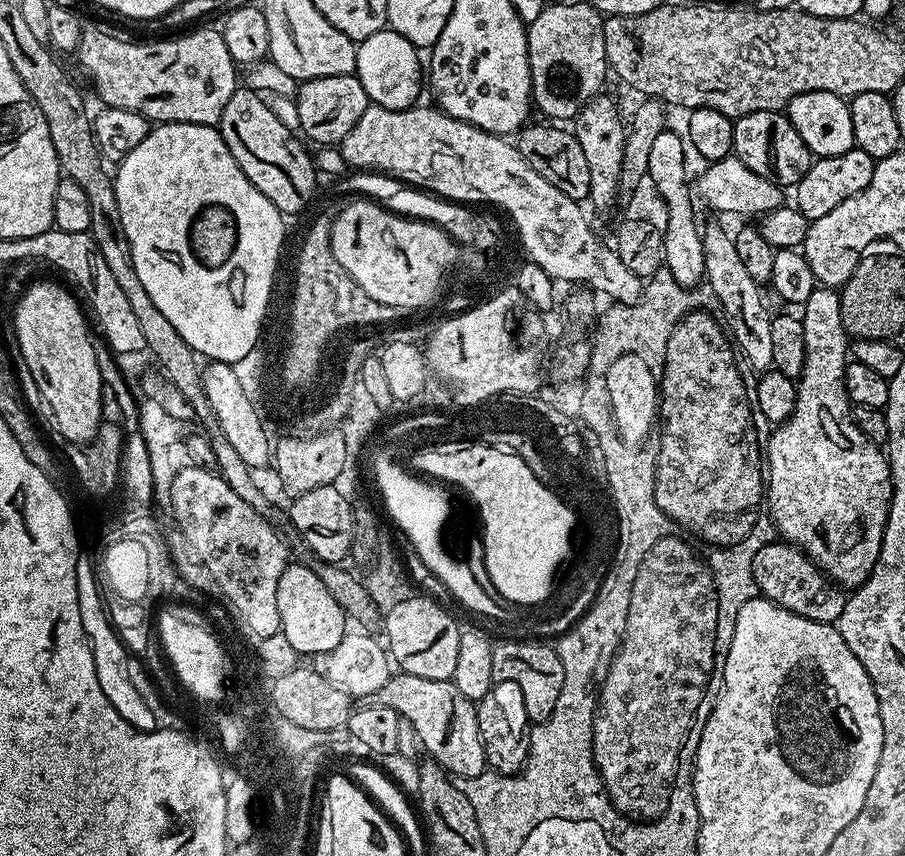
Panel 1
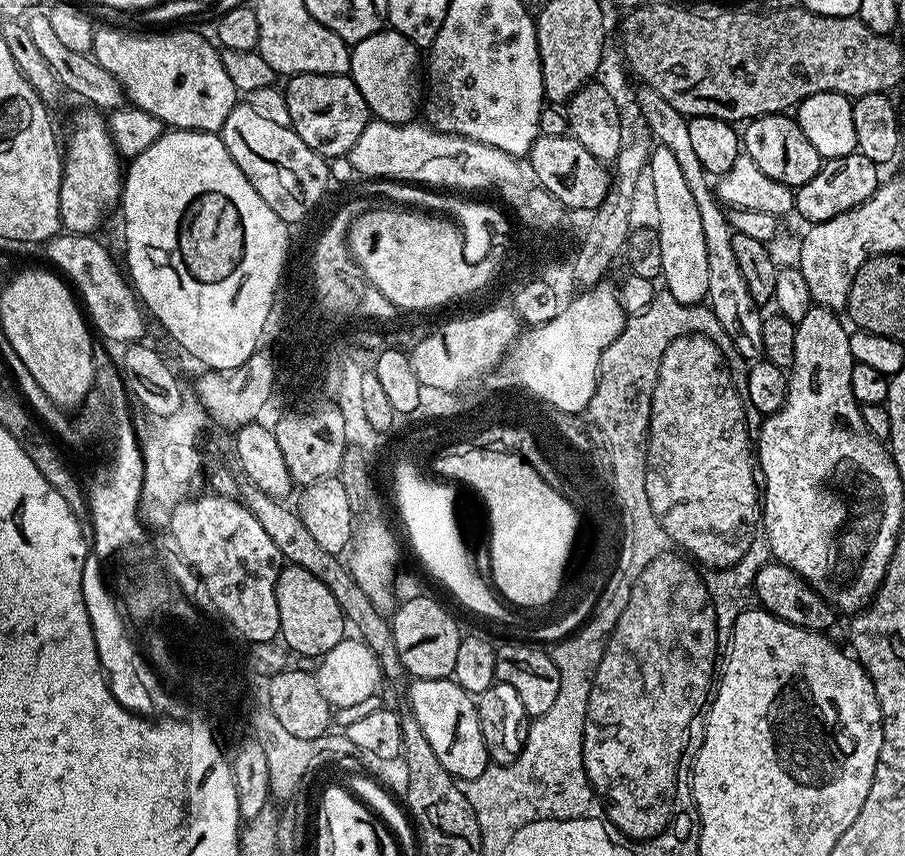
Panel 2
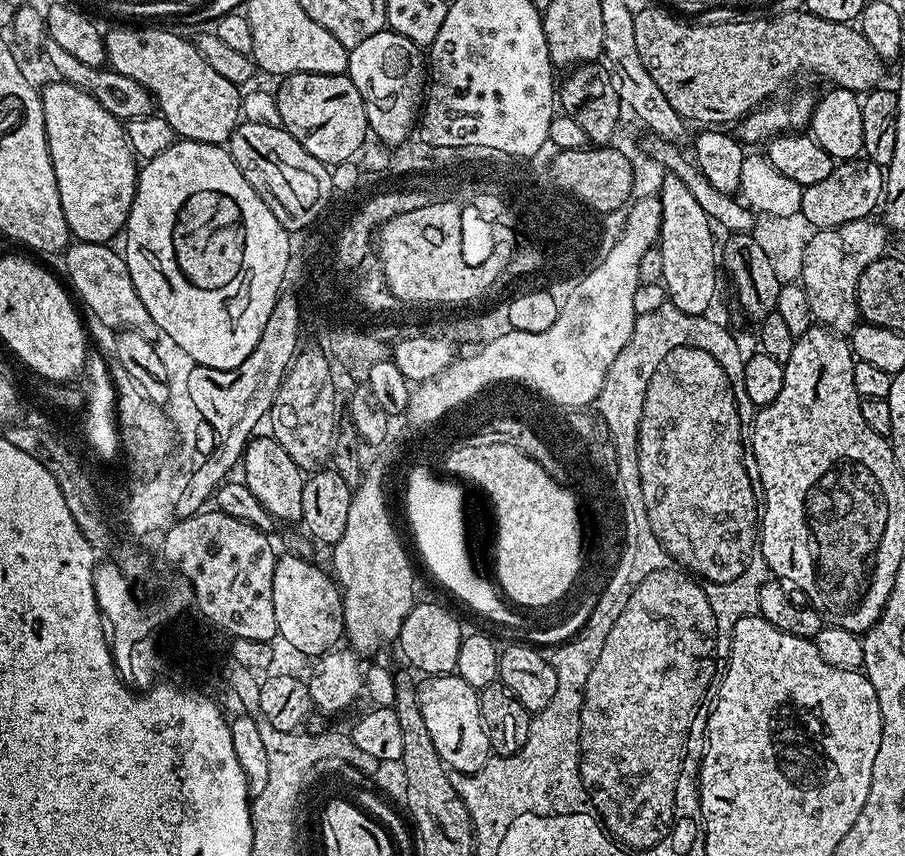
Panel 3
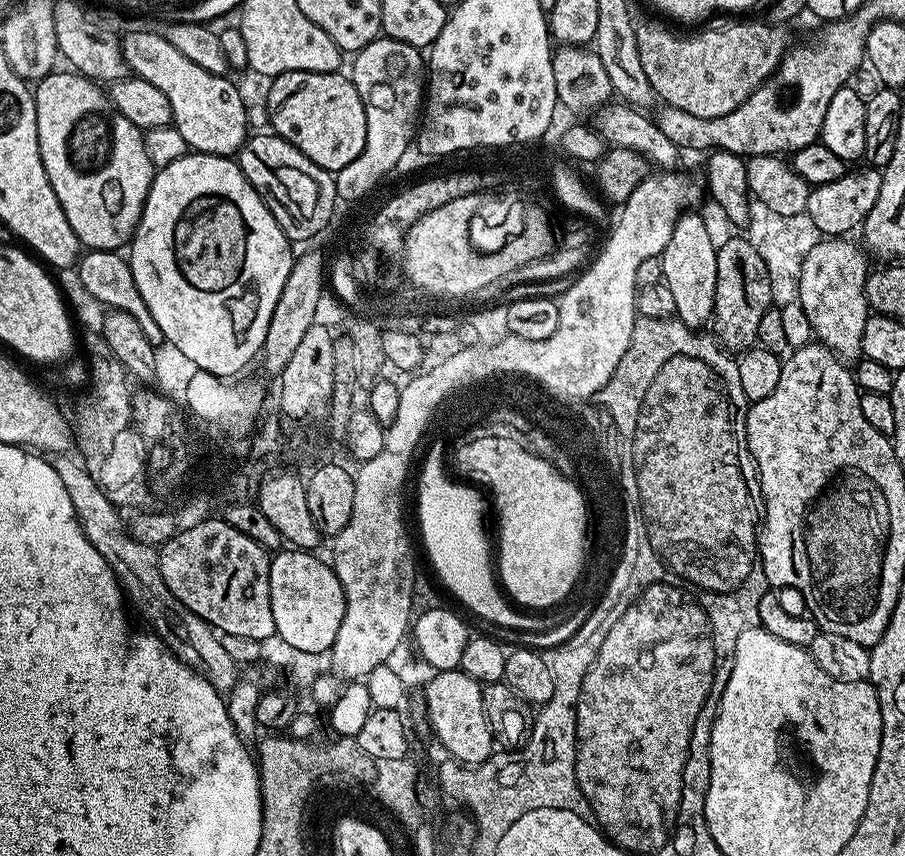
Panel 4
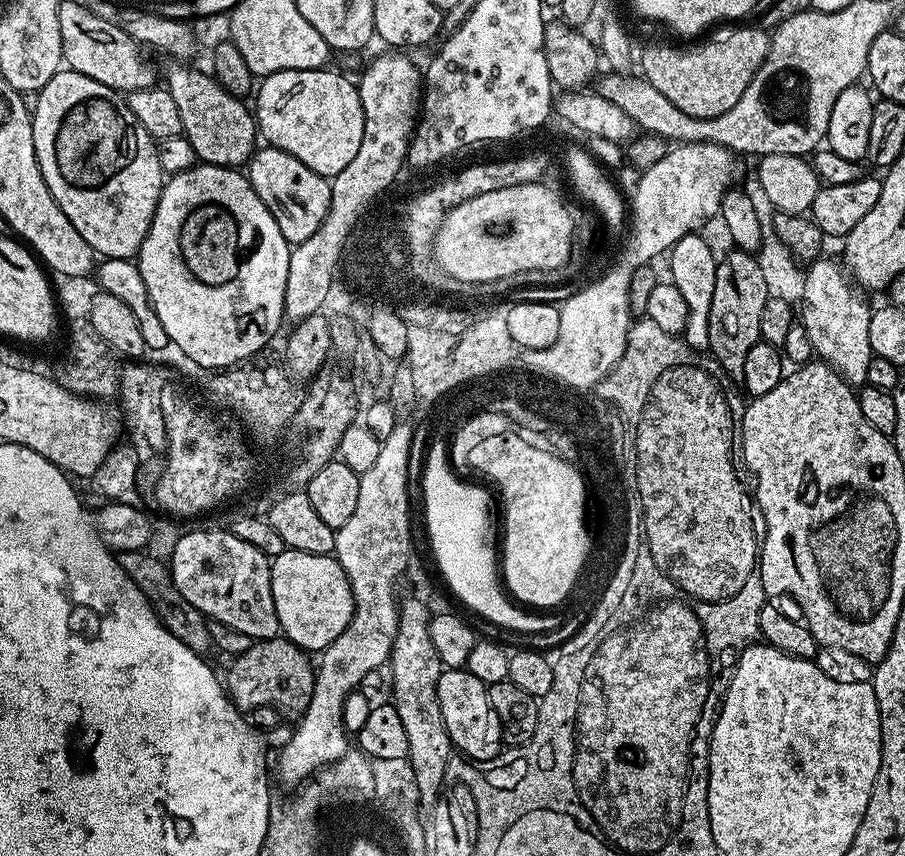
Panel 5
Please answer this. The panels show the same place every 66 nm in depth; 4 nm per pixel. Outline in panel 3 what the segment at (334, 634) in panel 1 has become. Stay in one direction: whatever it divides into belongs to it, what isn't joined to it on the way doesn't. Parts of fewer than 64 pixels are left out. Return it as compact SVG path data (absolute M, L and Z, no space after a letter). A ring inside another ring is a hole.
M293 554L281 555L274 566L274 618L279 639L285 640L296 652L304 656L320 658L339 645L344 636L344 602L342 593L333 577L312 560L304 560Z

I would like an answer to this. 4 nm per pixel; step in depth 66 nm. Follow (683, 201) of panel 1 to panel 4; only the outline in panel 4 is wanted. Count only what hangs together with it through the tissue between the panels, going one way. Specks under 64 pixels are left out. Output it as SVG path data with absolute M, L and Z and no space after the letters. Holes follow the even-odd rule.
M687 211L676 220L670 240L661 252L662 282L670 286L674 294L675 319L687 328L703 329L713 319L715 310L715 283L718 279L716 266L717 249L711 243L701 213Z

